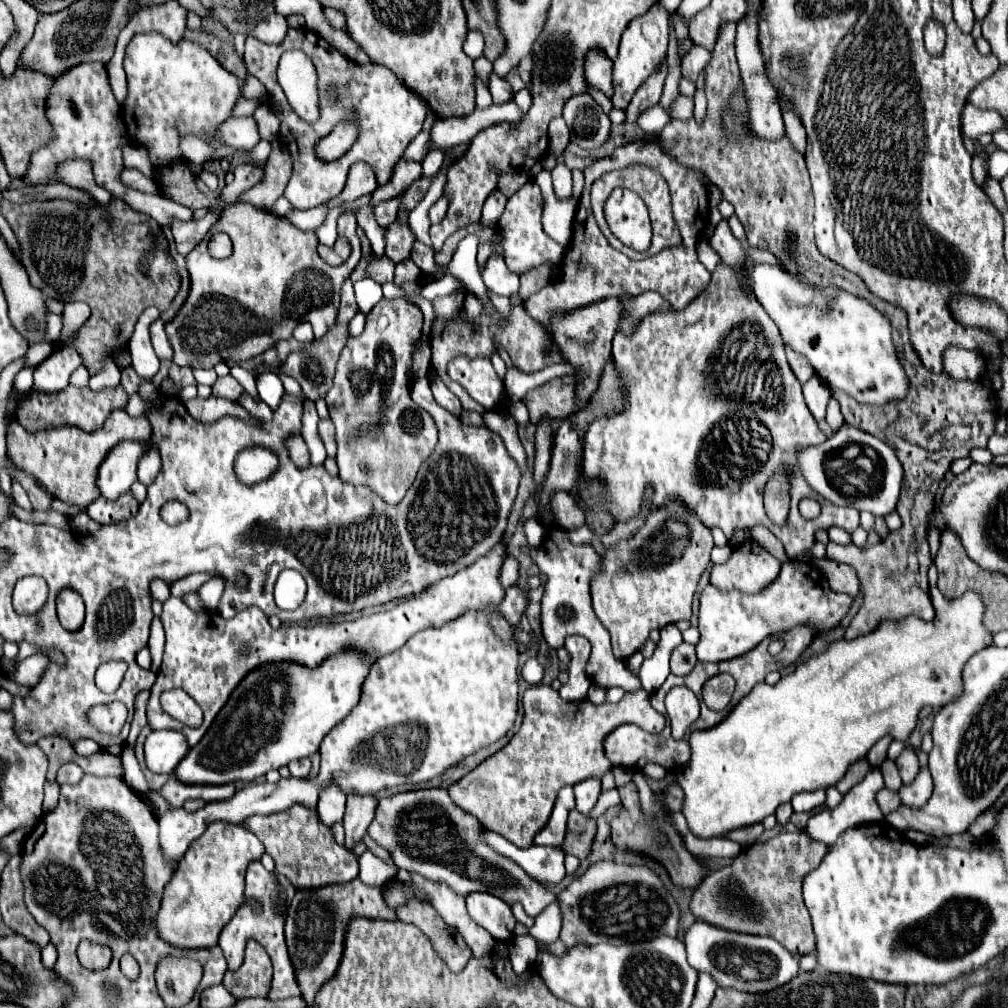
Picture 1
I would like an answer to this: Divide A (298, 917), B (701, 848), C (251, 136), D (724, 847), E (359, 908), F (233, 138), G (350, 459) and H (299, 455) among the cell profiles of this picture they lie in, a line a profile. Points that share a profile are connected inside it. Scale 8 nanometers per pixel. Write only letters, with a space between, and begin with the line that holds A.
A E
B D
C F
G
H

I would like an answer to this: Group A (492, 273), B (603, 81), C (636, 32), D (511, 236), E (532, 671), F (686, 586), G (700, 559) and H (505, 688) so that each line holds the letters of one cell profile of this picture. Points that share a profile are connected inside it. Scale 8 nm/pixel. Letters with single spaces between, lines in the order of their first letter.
A
B
C
D
E
F G
H

